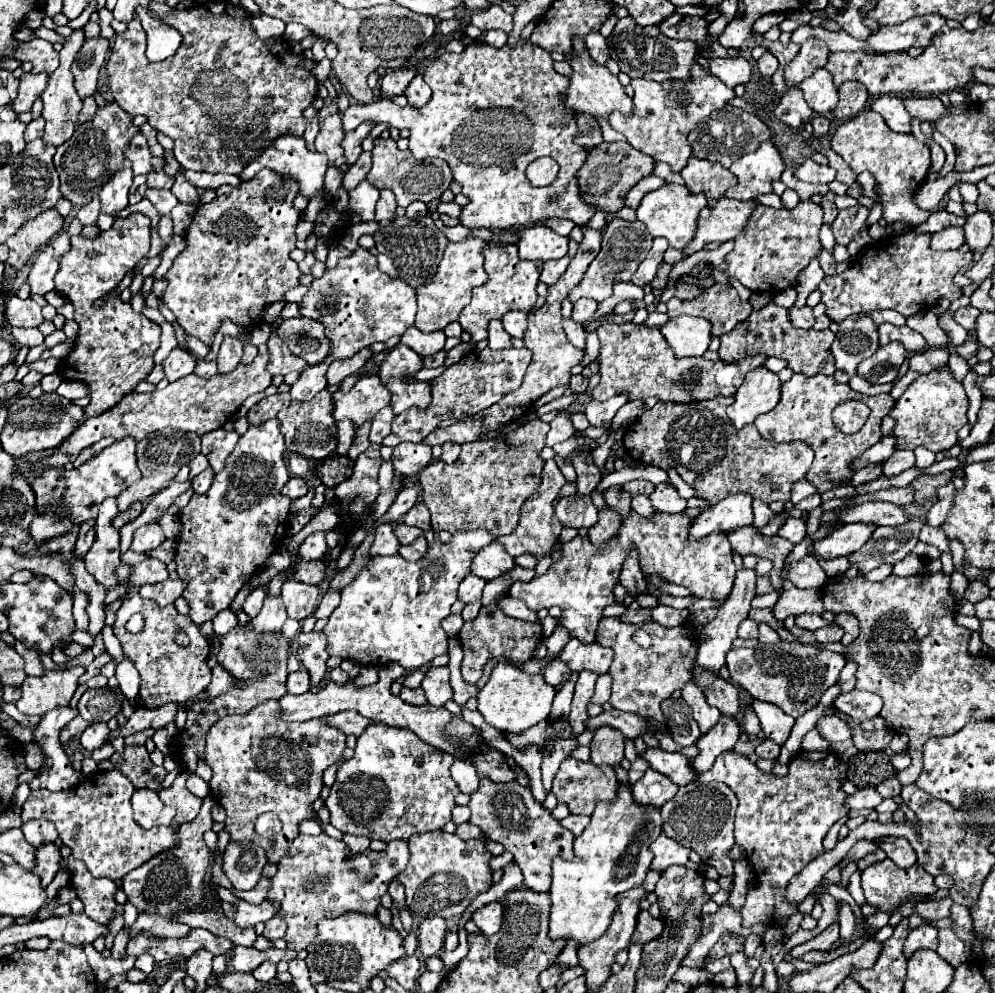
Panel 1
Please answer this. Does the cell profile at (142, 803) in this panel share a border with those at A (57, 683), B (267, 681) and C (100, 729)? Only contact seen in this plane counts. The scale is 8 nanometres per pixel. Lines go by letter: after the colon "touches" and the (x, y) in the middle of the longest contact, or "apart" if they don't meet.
A: apart
B: touches (167, 805)
C: apart

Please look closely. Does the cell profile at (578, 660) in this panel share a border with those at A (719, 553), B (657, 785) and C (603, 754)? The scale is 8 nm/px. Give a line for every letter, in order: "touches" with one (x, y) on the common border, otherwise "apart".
A: touches (582, 642)
B: apart
C: apart

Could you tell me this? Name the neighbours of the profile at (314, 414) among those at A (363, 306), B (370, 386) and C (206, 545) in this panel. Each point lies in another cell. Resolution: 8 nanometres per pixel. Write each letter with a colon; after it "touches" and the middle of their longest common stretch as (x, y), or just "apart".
A: touches (305, 400)
B: touches (333, 408)
C: touches (279, 428)

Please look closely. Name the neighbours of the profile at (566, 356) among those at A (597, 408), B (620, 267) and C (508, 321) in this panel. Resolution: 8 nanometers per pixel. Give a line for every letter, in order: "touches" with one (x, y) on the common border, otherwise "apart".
A: apart
B: touches (588, 265)
C: touches (525, 326)

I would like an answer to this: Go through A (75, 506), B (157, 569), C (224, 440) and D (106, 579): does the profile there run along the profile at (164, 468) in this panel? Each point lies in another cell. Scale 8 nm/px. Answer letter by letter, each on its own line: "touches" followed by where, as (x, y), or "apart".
A: touches (138, 468)
B: apart
C: touches (200, 443)
D: touches (116, 504)

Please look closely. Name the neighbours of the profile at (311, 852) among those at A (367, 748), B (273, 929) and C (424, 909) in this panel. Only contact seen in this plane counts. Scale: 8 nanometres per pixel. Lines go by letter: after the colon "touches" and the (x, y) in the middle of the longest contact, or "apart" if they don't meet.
A: touches (397, 839)
B: touches (285, 924)
C: touches (408, 860)

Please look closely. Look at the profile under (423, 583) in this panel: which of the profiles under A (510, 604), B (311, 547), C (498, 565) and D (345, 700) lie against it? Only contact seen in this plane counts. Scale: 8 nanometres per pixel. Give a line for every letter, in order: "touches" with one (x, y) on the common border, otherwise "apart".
A: apart
B: apart
C: touches (478, 552)
D: touches (394, 663)

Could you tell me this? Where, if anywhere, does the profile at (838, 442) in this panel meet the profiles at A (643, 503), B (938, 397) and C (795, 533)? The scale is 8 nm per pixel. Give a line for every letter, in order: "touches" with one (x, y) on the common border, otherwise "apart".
A: apart
B: touches (890, 407)
C: apart

